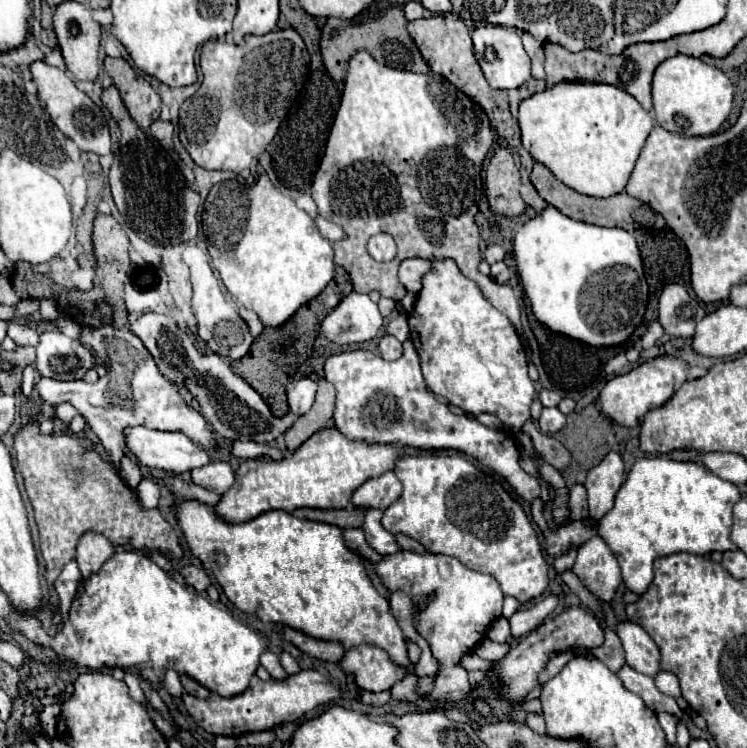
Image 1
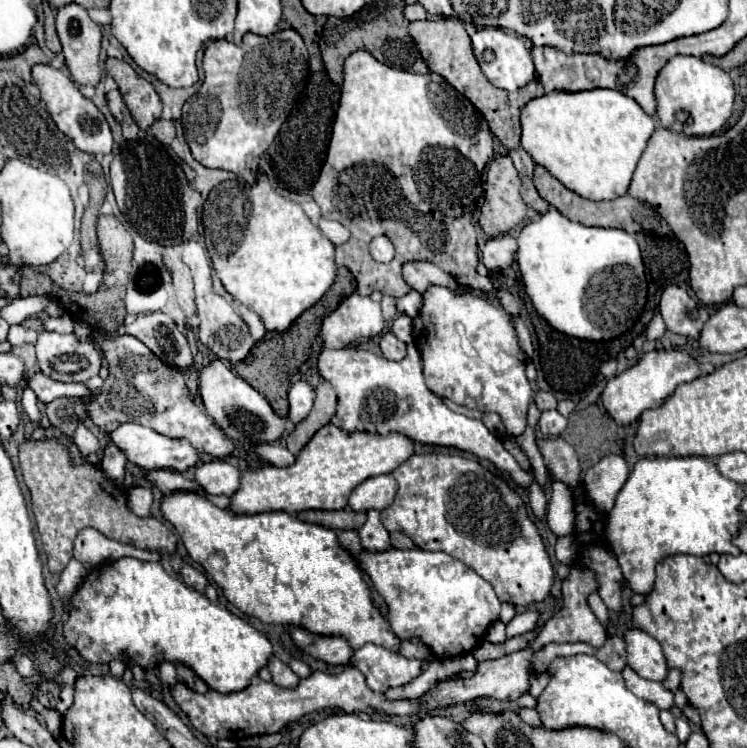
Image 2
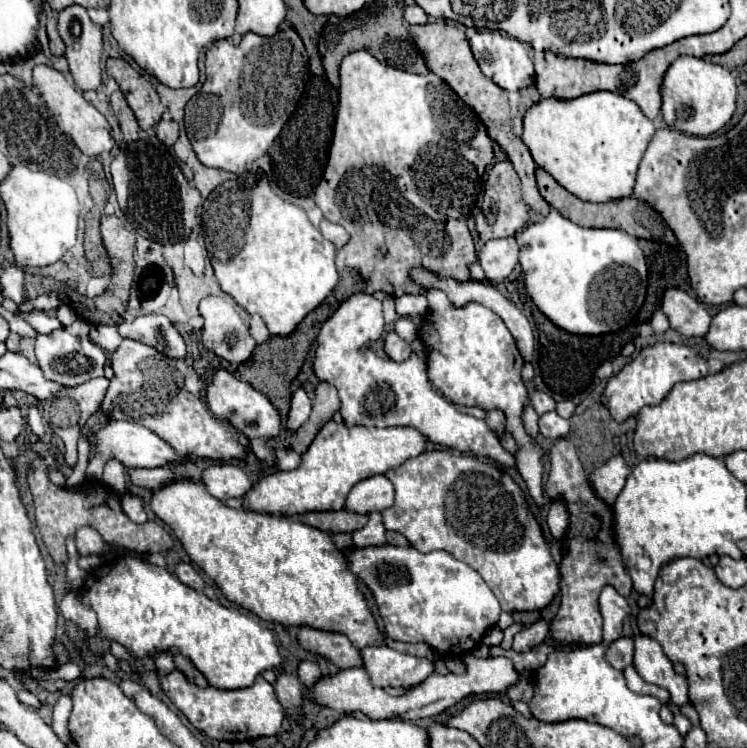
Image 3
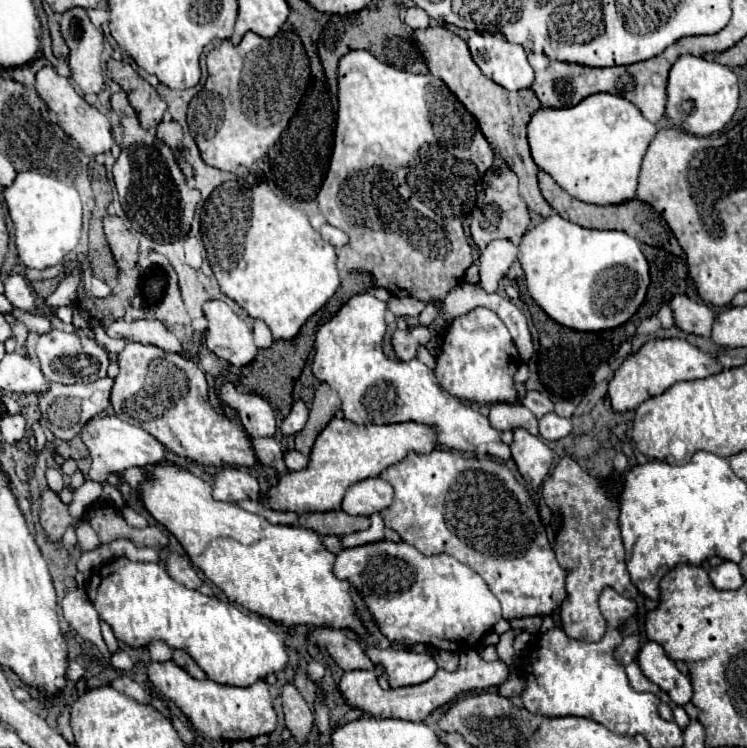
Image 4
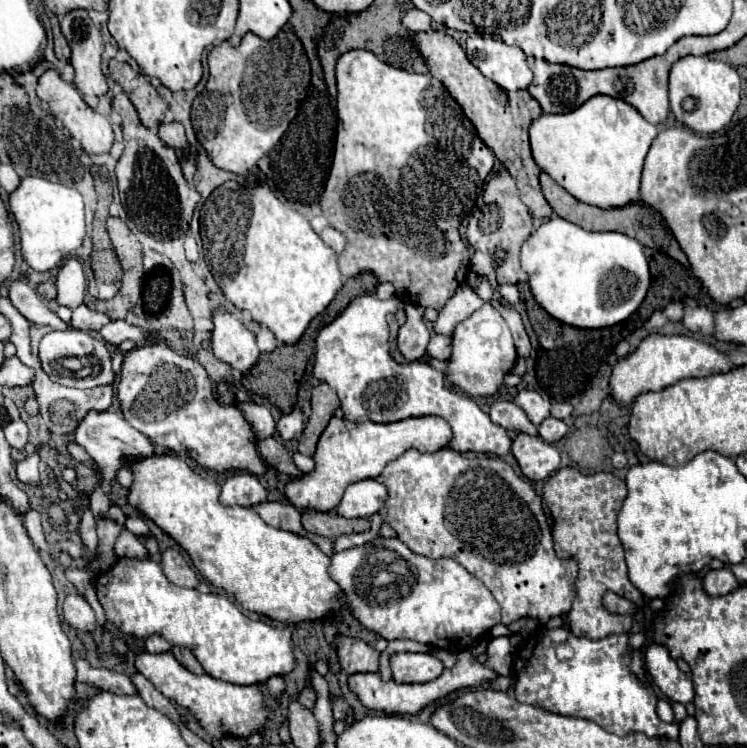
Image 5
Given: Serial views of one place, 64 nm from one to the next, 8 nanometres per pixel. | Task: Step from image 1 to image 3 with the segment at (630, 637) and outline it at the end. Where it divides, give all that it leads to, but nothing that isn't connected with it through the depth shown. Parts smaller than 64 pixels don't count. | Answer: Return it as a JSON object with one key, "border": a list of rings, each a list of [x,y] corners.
{"border":[[[644,634],[634,636],[634,662],[632,662],[632,666],[646,682],[664,686],[670,692],[672,702],[676,706],[688,704],[686,678],[678,676],[674,672],[672,662],[666,658],[666,654],[662,652],[662,646],[656,640],[652,640],[650,636],[644,636]]]}

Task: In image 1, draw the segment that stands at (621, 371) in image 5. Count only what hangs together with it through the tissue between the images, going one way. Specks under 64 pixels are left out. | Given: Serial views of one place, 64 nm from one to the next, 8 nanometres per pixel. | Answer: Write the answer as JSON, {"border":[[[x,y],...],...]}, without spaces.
{"border":[[[660,356],[654,360],[644,362],[642,366],[622,374],[622,376],[614,376],[612,380],[606,382],[606,386],[602,388],[598,402],[600,402],[600,412],[608,418],[612,418],[614,422],[618,422],[620,426],[636,426],[644,420],[646,412],[652,408],[662,406],[666,400],[670,400],[670,396],[688,380],[688,364],[680,358],[674,356]]]}

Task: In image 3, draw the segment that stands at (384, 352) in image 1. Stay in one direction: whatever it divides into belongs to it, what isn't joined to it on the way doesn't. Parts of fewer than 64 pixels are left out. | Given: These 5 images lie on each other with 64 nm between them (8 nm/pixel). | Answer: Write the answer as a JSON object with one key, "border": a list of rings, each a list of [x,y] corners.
{"border":[[[394,330],[388,332],[388,336],[384,338],[384,350],[386,354],[394,360],[394,362],[402,362],[412,354],[412,348],[408,342],[404,342]]]}

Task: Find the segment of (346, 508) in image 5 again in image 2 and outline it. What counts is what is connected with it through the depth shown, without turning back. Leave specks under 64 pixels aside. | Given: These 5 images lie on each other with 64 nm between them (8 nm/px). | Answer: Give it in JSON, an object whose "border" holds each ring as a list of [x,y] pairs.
{"border":[[[382,474],[364,480],[360,486],[354,488],[350,496],[352,510],[384,510],[392,504],[398,490],[398,482],[392,478],[392,474]]]}

